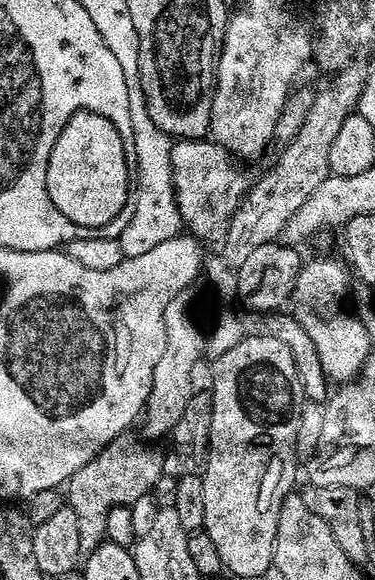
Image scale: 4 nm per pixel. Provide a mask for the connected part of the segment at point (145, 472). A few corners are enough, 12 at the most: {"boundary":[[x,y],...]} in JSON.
{"boundary":[[117,435],[65,482],[84,555],[113,507],[150,494],[163,453]]}

